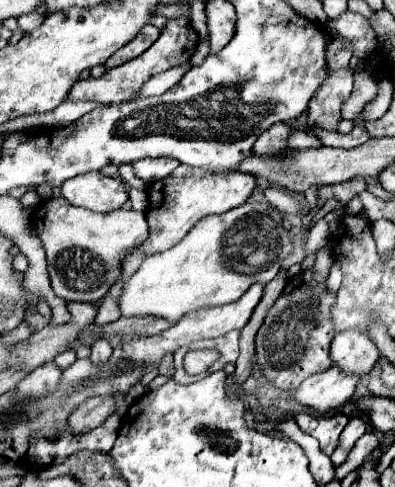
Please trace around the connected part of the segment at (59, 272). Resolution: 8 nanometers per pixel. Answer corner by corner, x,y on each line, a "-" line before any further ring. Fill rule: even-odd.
62,197
40,203
32,213
32,227
44,243
54,293
66,301
82,303
100,301
116,283
122,257
148,239
148,223
142,211
114,209
110,213
92,213
72,207

